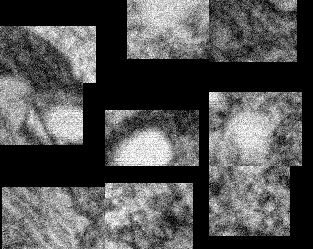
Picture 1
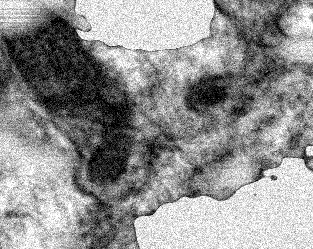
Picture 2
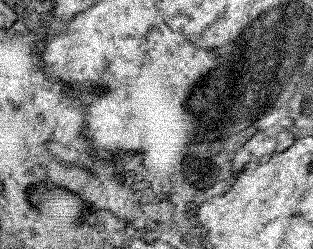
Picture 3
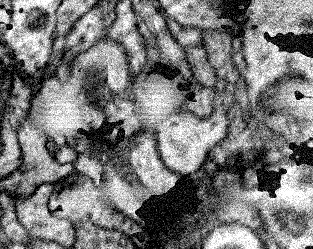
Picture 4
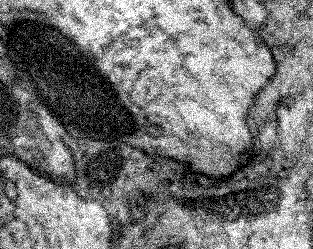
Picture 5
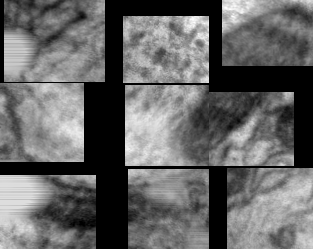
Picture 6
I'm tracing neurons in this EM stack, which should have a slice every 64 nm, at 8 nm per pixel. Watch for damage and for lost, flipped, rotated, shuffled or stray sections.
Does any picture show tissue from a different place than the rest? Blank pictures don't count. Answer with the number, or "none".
4

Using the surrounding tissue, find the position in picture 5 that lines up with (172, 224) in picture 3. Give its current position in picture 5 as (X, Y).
(128, 225)

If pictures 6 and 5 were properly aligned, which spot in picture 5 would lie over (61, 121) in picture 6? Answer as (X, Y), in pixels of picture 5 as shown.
(229, 127)

